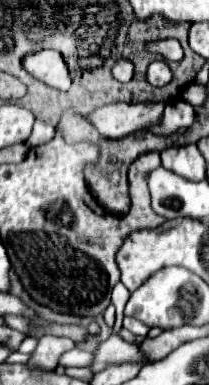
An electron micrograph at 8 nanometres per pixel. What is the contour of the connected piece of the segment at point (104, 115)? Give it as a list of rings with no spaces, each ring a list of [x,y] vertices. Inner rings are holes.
[[[139,102],[139,104],[105,104],[89,114],[87,120],[97,128],[101,136],[119,138],[145,130],[149,124],[155,124],[163,114],[165,102]]]

